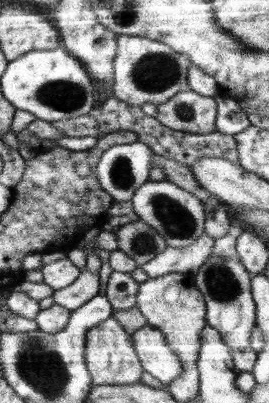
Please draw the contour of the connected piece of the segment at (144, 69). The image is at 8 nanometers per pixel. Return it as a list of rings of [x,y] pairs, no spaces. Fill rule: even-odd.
[[[121,35],[118,41],[117,73],[114,73],[113,95],[131,105],[162,104],[187,85],[187,72],[191,61],[188,55],[174,50],[165,42],[154,38]]]

